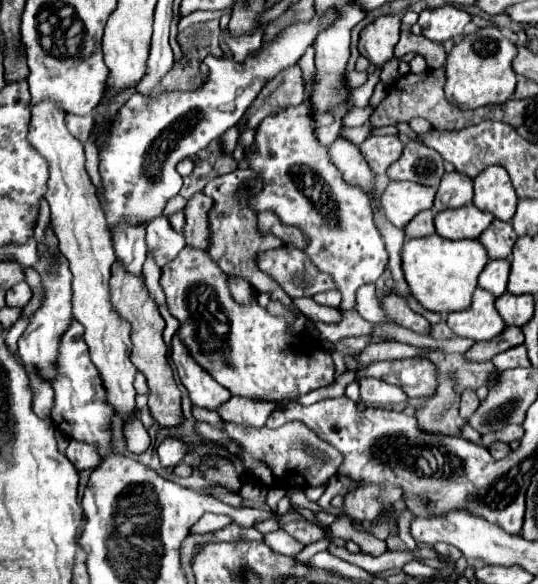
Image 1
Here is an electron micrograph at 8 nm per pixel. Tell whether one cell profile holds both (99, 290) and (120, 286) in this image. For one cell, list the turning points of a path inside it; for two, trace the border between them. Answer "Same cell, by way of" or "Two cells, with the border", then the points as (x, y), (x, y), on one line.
Two cells, with the border (115, 263), (112, 265), (109, 282), (110, 303), (113, 305), (114, 311), (117, 311), (118, 315), (126, 323), (130, 324), (131, 340)

